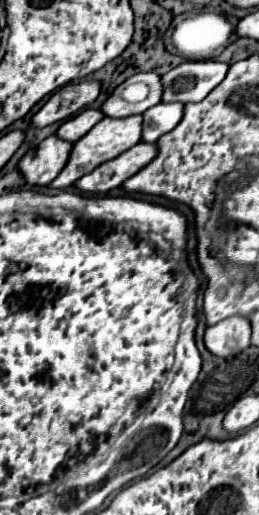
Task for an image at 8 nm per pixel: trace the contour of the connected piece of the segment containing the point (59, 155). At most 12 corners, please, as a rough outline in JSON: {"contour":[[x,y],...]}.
{"contour":[[50,135],[20,161],[30,185],[44,187],[62,171],[72,143]]}

